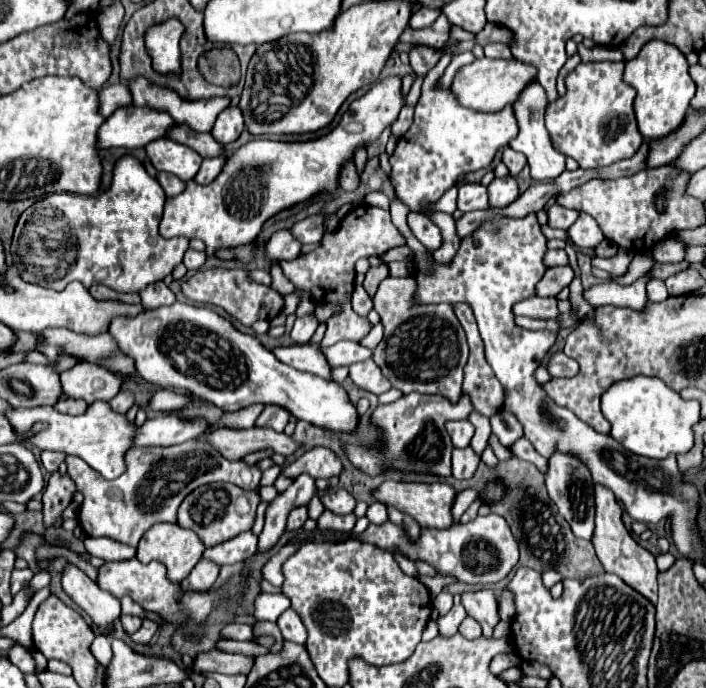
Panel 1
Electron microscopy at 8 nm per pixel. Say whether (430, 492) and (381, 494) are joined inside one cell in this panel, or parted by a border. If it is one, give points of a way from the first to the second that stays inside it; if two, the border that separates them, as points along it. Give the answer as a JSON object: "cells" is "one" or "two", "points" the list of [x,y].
{"cells":"one","points":[[406,504]]}

